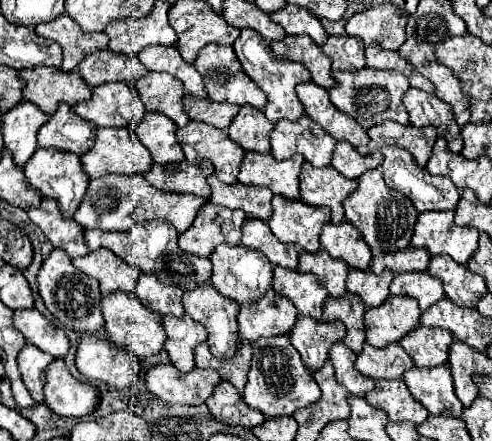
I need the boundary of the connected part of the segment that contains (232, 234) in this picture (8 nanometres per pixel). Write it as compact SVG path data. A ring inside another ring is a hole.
M207 201L199 209L193 225L179 235L179 247L187 253L209 257L219 243L237 245L241 241L241 223L245 217L241 209L227 209Z

